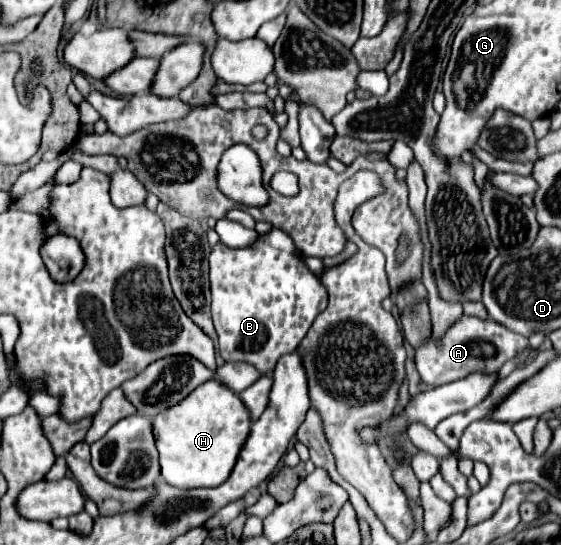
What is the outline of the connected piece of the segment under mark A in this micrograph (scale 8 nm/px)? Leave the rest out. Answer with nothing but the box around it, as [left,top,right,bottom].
[414,315,528,385]

